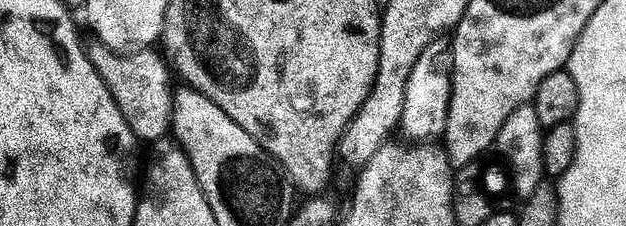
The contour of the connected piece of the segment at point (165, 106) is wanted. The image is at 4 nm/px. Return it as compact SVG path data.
M95 43L89 52L93 67L97 67L97 75L101 75L105 87L109 87L136 139L146 143L164 140L171 133L171 116L175 110L175 93L171 89L173 73L168 62L154 48L122 54Z

